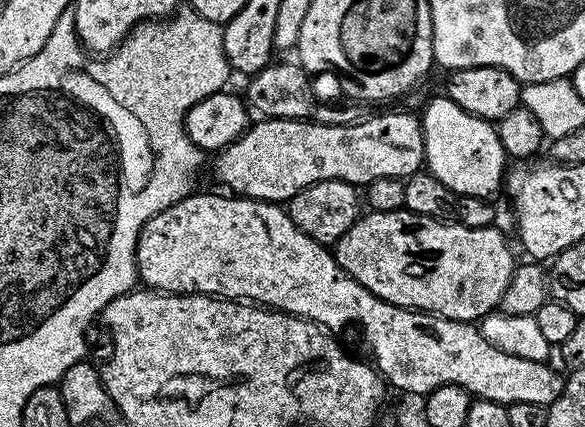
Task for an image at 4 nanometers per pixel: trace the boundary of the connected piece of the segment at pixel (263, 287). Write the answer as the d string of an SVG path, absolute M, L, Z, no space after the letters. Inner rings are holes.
M196 191L190 196L184 196L182 200L178 200L173 206L169 206L165 210L161 210L153 218L149 218L143 224L143 229L139 235L139 241L135 247L135 266L137 276L140 281L143 280L148 289L156 292L170 292L176 296L194 296L202 294L205 296L217 296L228 300L238 300L240 302L250 302L258 304L265 308L275 308L278 312L288 312L294 316L300 316L306 320L311 320L314 324L322 324L328 330L336 330L335 328L347 328L350 324L359 324L359 328L363 331L363 340L367 343L367 348L371 351L370 359L373 361L374 367L377 369L380 376L387 381L392 389L399 388L400 393L405 392L420 392L429 393L437 386L445 386L446 384L456 384L461 386L465 391L470 392L472 397L480 400L488 400L489 402L497 402L504 406L513 402L537 402L544 406L550 406L557 397L563 392L565 383L564 373L559 373L557 369L550 368L550 363L541 360L530 360L529 358L517 358L513 354L505 354L505 350L497 350L497 346L493 346L483 337L482 331L474 323L466 320L450 320L444 316L436 316L434 312L421 312L414 308L399 308L396 304L385 302L381 298L377 298L369 290L365 290L365 286L361 286L361 282L357 282L353 277L346 272L343 267L335 261L334 255L324 245L319 244L313 238L309 238L309 234L305 234L293 222L293 218L289 218L286 207L280 206L278 203L270 200L249 200L246 196L237 196L234 194L223 194L227 196L214 196L211 192Z

